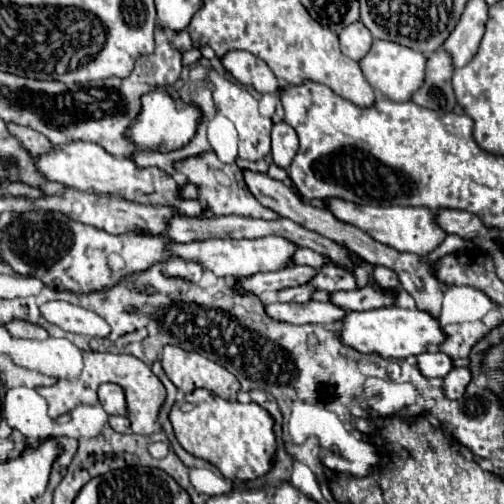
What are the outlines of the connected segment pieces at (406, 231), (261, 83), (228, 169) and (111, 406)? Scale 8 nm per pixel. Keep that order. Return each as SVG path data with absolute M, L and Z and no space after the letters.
M324 198L324 208L332 212L340 222L352 224L372 236L374 240L392 246L398 252L410 252L410 254L430 254L438 244L446 238L444 230L440 230L434 222L434 212L428 208L414 208L414 206L372 206L372 204L360 205L352 202L344 202L340 198Z
M230 50L220 58L220 62L240 84L252 86L260 94L280 90L278 78L272 74L272 70L250 52Z
M210 150L198 156L190 156L186 160L174 162L174 168L178 174L182 174L186 178L186 182L194 184L198 188L200 198L204 198L204 202L208 202L208 208L216 214L236 214L236 216L248 216L248 218L264 218L264 220L274 220L278 218L278 214L274 210L268 210L264 206L260 206L260 202L256 202L256 198L252 198L248 186L244 186L244 178L242 178L242 170L238 168L238 164L224 164L218 160L218 156Z
M102 384L98 390L98 398L102 408L108 412L108 415L126 415L126 396L124 388L118 384Z

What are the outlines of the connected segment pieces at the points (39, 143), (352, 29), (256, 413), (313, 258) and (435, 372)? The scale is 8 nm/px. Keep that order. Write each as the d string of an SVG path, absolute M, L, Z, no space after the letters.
M8 124L8 130L14 138L18 138L22 142L22 146L30 152L32 158L38 158L42 154L46 154L52 144L48 142L48 138L44 138L42 134L38 134L36 130L32 128L26 128L26 126L18 126L18 124Z
M362 22L348 24L338 38L340 38L340 50L352 60L360 60L372 46L372 34Z
M198 388L188 394L188 404L196 404L194 408L182 408L176 404L170 412L170 422L174 426L176 438L182 448L196 458L202 458L216 466L224 478L236 480L242 472L242 482L256 480L266 476L274 466L276 456L276 436L274 436L274 418L262 406L250 402L228 402L210 390Z
M298 246L294 256L292 256L292 264L294 266L312 266L312 268L320 268L324 264L328 264L330 260L320 254L320 252L314 252L310 248L304 248L304 246Z
M424 352L416 356L416 366L426 378L444 378L448 370L452 370L452 362L442 352Z

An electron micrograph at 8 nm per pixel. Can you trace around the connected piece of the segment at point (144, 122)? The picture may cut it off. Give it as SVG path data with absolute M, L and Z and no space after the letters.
M156 90L150 92L142 98L142 112L136 118L136 122L130 126L128 136L136 142L138 148L142 150L160 150L160 152L170 152L176 148L182 148L188 144L196 132L200 120L200 110L192 104L186 104L184 108L176 108L176 100L166 92L166 90Z

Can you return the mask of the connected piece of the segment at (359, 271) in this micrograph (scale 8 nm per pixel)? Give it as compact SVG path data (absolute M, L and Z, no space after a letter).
M362 261L362 264L356 266L353 270L354 275L356 276L356 288L364 288L364 286L369 285L372 281L372 272L374 270L374 265Z

